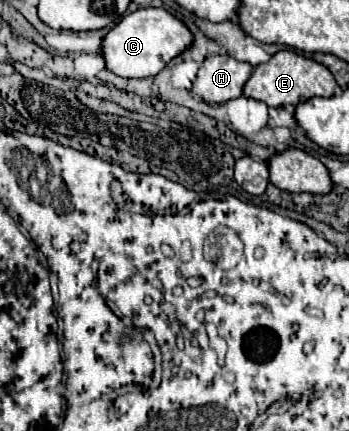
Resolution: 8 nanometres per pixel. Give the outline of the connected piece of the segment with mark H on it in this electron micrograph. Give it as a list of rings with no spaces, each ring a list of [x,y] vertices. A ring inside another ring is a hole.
[[[207,56],[193,82],[193,92],[205,102],[229,102],[243,94],[253,66],[229,56]]]

